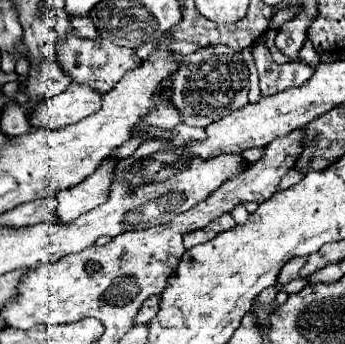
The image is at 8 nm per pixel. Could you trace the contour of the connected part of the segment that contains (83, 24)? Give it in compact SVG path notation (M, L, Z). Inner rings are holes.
M76 18L74 20L74 30L82 38L94 38L94 36L98 36L98 32L96 32L96 28L94 28L94 24L92 24L90 18Z

